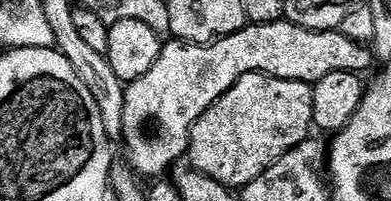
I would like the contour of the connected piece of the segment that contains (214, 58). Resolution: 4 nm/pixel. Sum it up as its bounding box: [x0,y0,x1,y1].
[120,19,375,179]

